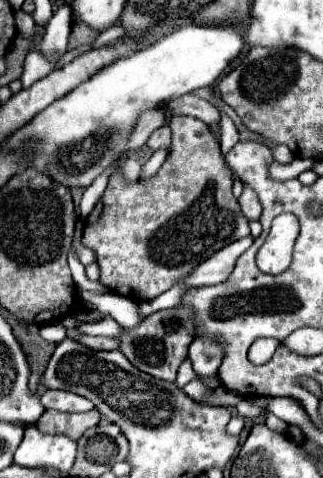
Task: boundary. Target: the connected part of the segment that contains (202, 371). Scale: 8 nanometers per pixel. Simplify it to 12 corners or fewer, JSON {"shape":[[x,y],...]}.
{"shape":[[209,336],[189,346],[189,360],[199,376],[219,370],[223,348]]}

